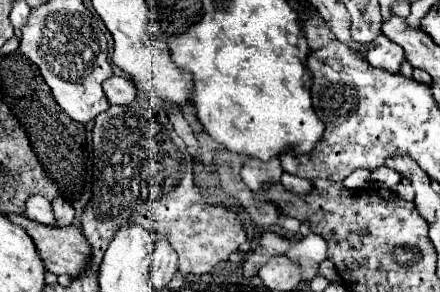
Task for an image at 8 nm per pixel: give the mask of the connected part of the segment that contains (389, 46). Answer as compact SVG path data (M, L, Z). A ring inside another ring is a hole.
M380 34L368 44L368 62L376 68L384 68L392 74L398 74L404 62L404 50L400 50L398 44Z

